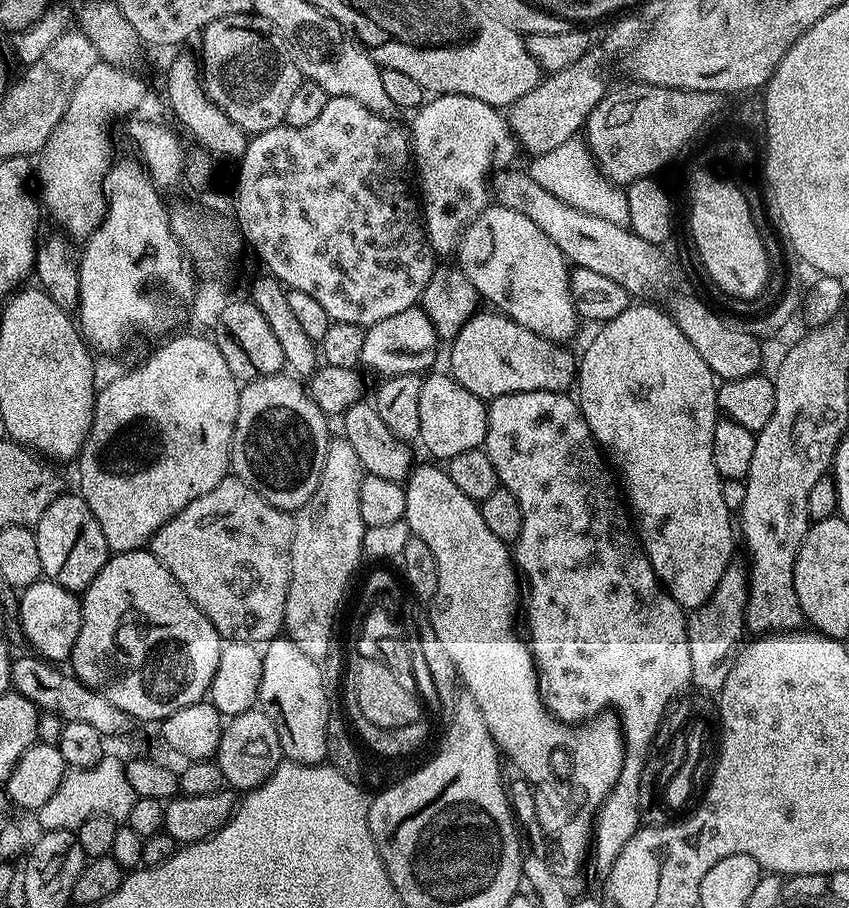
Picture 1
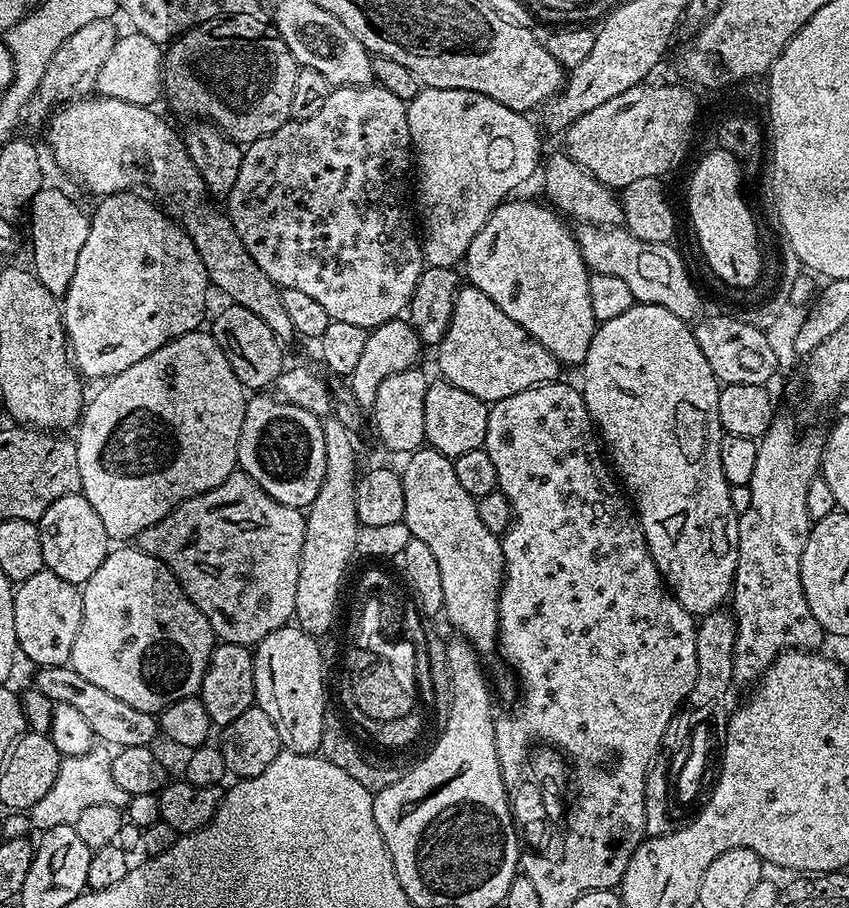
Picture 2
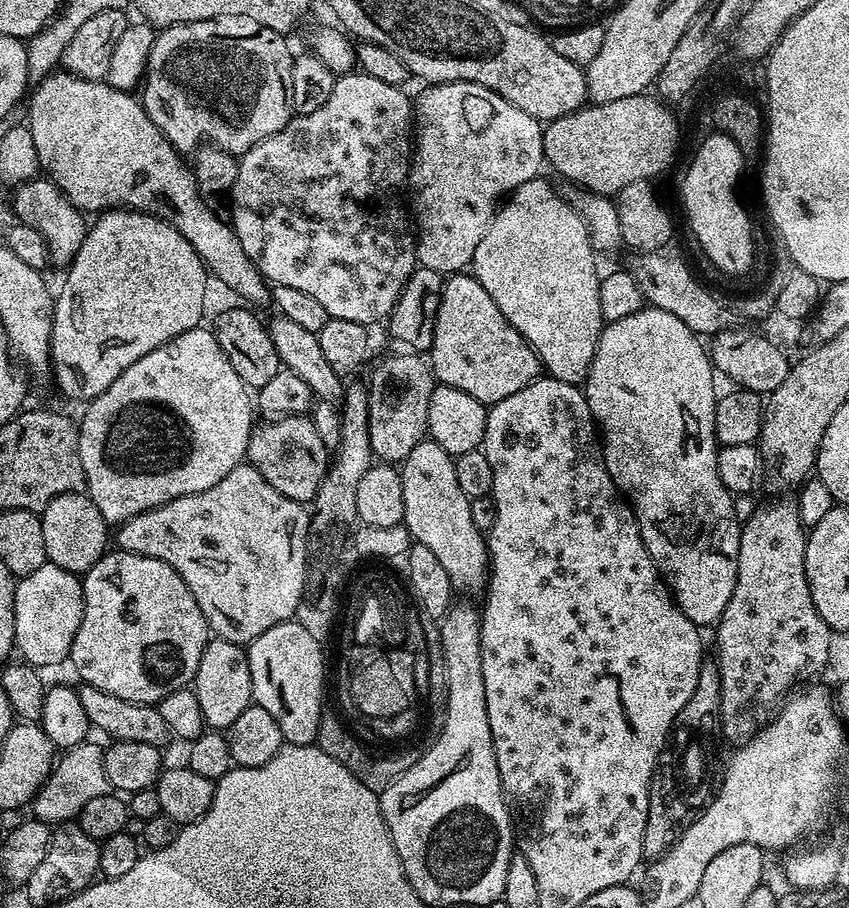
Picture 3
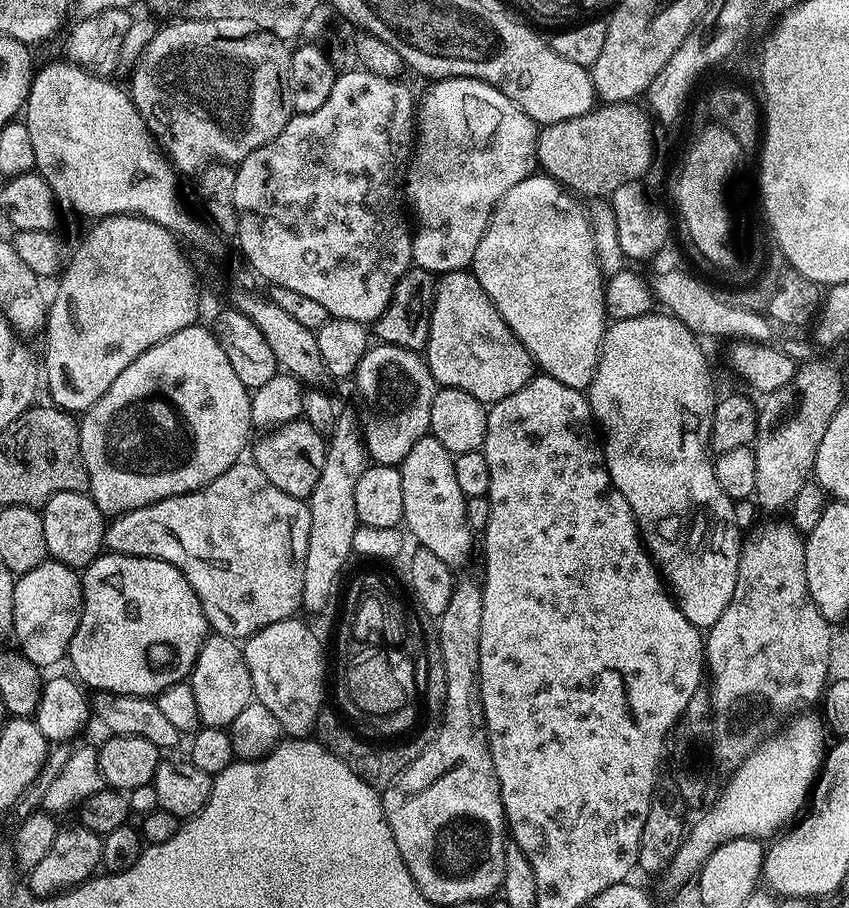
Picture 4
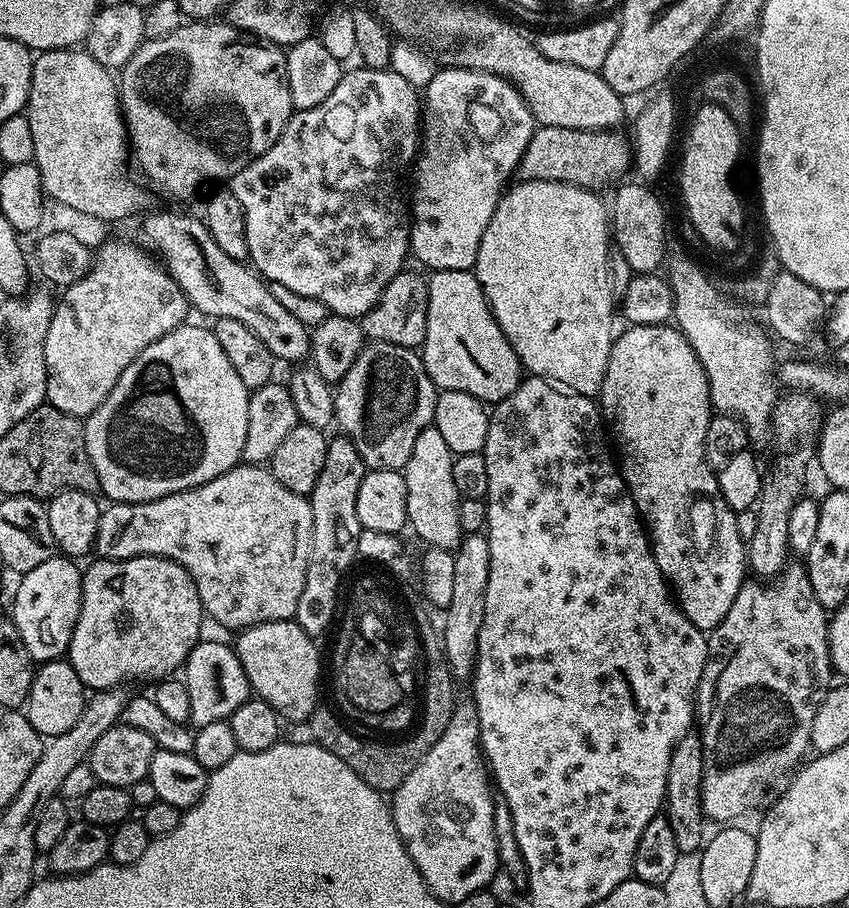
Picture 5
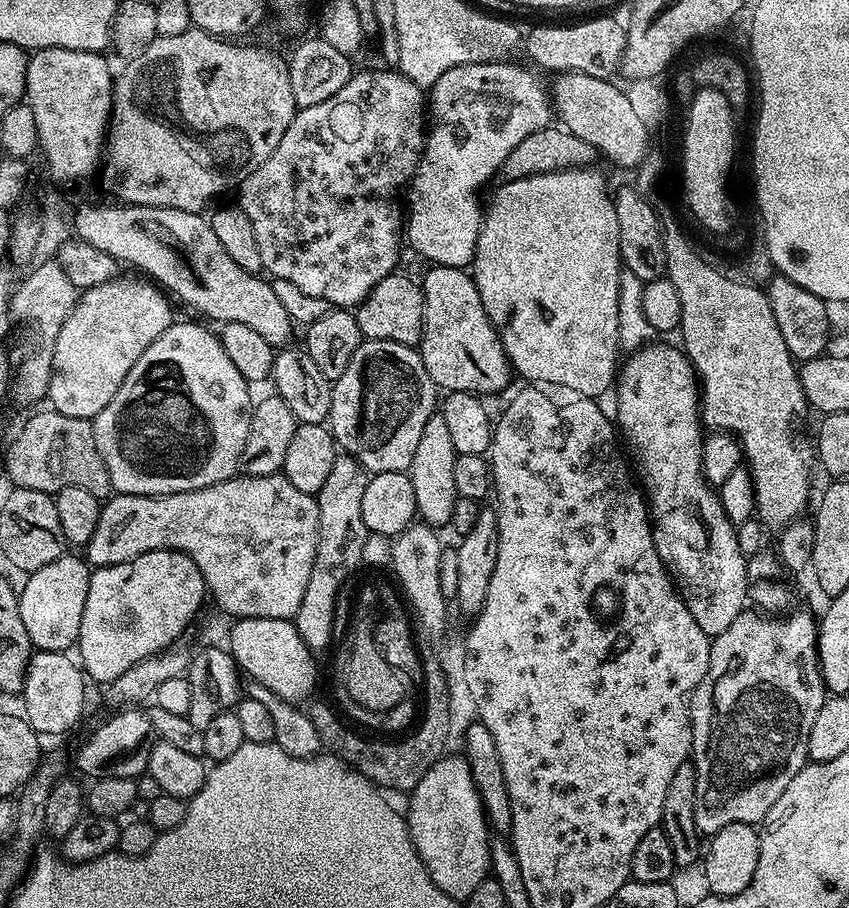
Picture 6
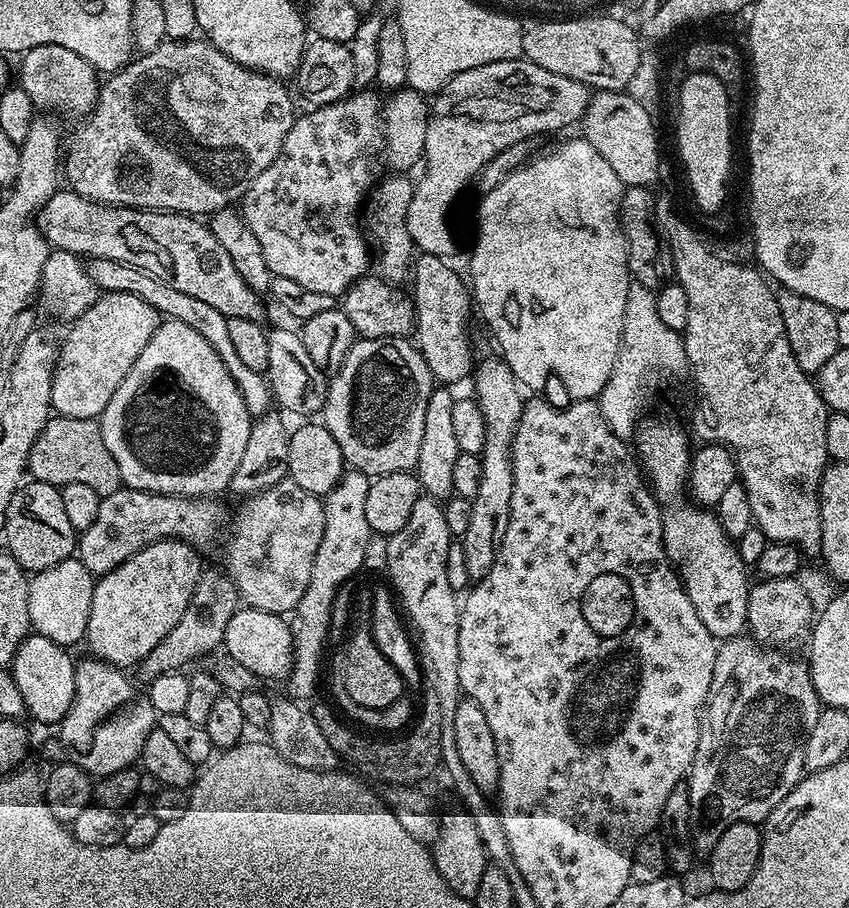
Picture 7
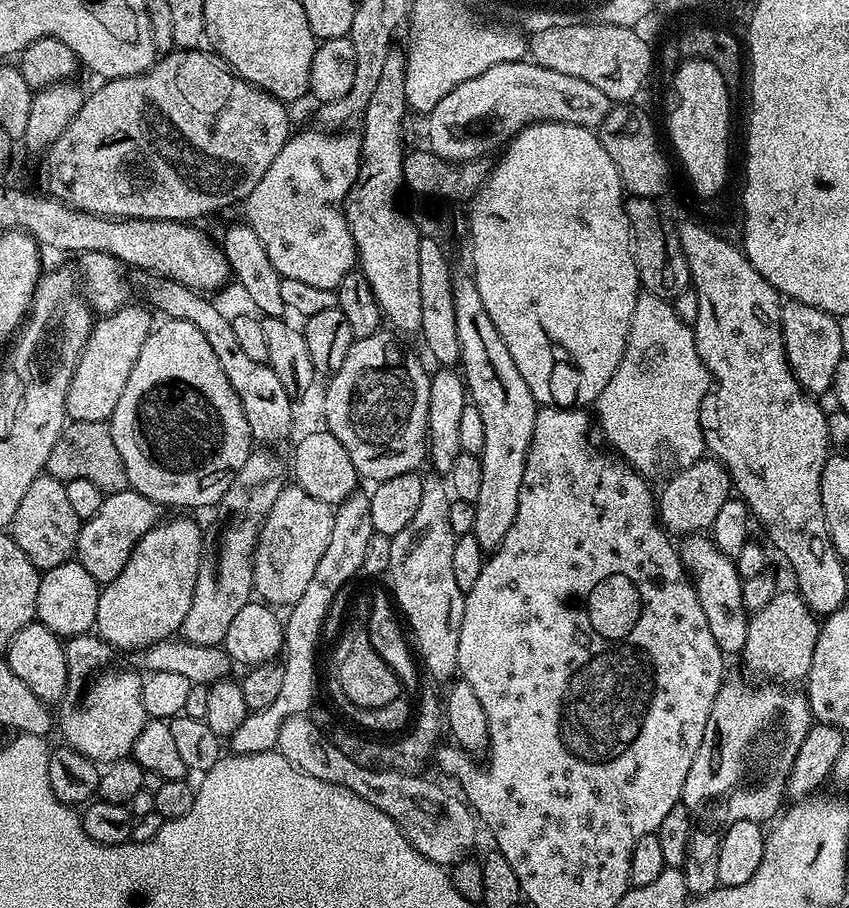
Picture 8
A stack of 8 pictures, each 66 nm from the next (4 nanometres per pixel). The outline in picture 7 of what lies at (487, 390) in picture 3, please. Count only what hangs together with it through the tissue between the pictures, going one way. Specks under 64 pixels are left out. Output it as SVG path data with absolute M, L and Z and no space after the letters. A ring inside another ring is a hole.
M417 255L410 276L410 295L416 306L415 343L432 372L433 381L453 386L467 376L469 379L474 368L472 352L468 349L468 315L473 315L474 300L465 277L463 280L448 263L439 256Z

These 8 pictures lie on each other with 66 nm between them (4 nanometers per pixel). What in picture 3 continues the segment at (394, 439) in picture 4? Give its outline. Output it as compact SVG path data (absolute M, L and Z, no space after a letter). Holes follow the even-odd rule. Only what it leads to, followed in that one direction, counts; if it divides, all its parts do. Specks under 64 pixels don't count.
M404 354L408 356L388 356L376 364L372 377L366 380L368 389L368 425L370 426L370 446L372 455L380 462L403 462L418 446L418 442L425 439L428 431L428 411L430 410L430 394L434 387L432 369L424 364L419 355Z

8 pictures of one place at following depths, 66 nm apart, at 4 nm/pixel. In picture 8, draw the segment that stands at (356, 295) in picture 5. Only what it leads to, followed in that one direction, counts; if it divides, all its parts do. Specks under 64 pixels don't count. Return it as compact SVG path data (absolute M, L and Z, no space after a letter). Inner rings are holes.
M352 130L315 131L289 135L282 150L278 150L278 158L270 162L270 170L262 174L258 186L254 186L254 190L248 195L247 219L254 234L262 238L262 246L266 246L266 254L270 254L270 262L278 265L281 277L295 278L297 282L319 286L321 290L336 290L339 289L342 278L346 278L346 274L350 274L358 264L348 220L343 211L337 210L335 200L343 201L347 197L360 169L360 137L355 131L352 133Z

